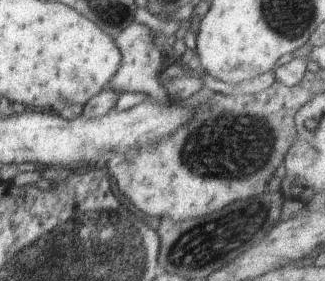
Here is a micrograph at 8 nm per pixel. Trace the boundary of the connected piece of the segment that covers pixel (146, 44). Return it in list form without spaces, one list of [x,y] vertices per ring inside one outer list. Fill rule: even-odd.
[[[133,22],[128,25],[117,37],[114,37],[115,45],[122,55],[121,65],[111,80],[111,88],[119,93],[127,91],[140,91],[149,97],[157,97],[157,103],[168,103],[168,91],[160,84],[162,63],[160,45],[154,42],[154,32],[143,23]]]

